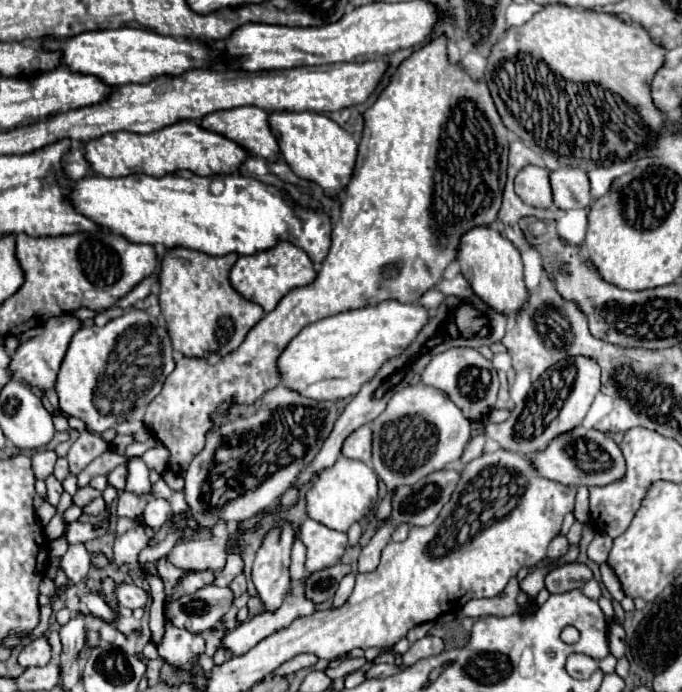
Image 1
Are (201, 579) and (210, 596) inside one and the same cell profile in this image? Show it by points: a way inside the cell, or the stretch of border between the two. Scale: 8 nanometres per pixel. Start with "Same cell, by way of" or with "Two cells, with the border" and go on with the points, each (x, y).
Two cells, with the border (165, 604), (173, 603), (180, 600), (184, 595), (194, 594), (202, 589), (202, 587), (213, 584)

